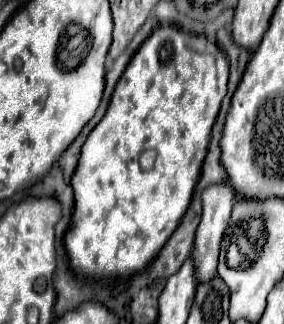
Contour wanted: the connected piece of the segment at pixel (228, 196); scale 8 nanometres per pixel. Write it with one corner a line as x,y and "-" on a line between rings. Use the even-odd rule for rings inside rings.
225,183
209,185
203,191
203,215
195,233
193,257
197,257
197,281
209,281
217,269
217,253
221,237
227,229
231,207
235,201
235,189

